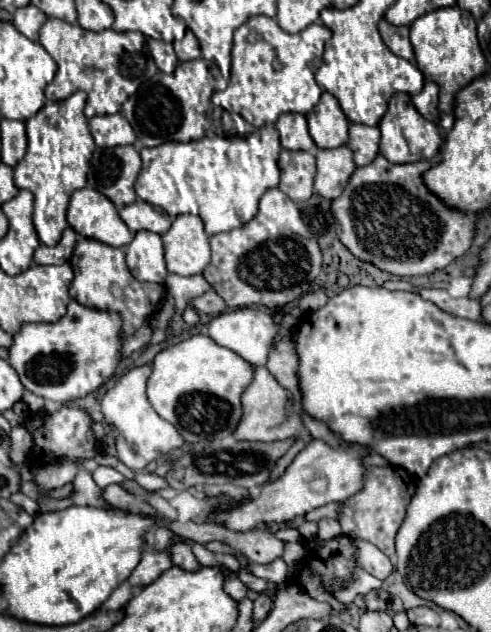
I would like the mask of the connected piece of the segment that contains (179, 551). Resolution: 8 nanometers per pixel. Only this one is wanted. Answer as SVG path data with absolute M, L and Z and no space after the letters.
M178 542L178 544L170 546L168 550L172 552L172 560L174 560L174 564L176 564L178 568L188 570L188 572L196 572L196 570L200 570L200 562L196 560L196 556L192 554L192 550L190 550L188 544Z

